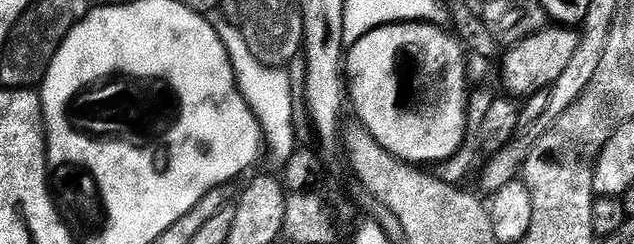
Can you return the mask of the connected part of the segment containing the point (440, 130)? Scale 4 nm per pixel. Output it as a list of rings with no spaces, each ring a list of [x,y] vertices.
[[[403,22],[391,23],[366,33],[346,51],[346,91],[350,96],[350,107],[356,110],[359,126],[364,127],[378,141],[382,149],[403,163],[411,165],[443,165],[454,157],[466,142],[465,136],[452,135],[456,127],[467,132],[468,87],[466,51],[452,35],[444,32],[443,26],[435,23]]]

